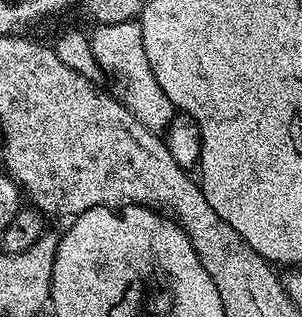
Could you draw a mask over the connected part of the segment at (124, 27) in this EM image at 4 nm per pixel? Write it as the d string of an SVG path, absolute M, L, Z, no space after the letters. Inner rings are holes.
M114 23L99 25L91 33L92 50L101 69L110 72L120 90L119 99L133 114L138 122L143 123L155 134L166 131L176 115L176 109L171 99L164 94L157 73L152 65L150 53L144 46L141 23Z

